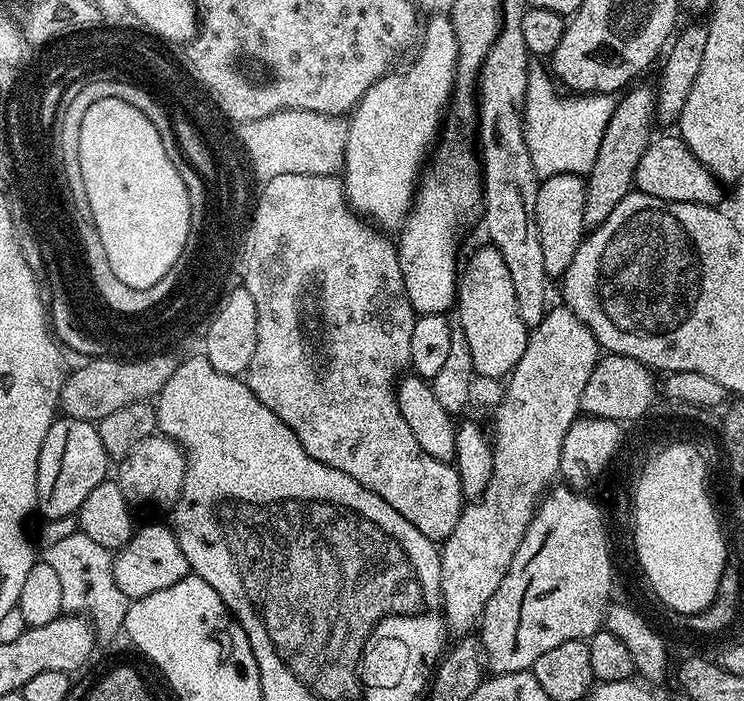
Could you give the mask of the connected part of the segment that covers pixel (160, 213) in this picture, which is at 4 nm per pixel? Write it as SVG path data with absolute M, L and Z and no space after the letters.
M102 98L94 101L82 118L78 134L75 159L80 160L78 180L85 186L93 221L101 236L102 247L109 258L110 270L128 287L154 286L176 263L176 252L185 244L184 228L188 228L188 204L186 183L174 168L170 155L162 146L162 139L154 123L121 98Z

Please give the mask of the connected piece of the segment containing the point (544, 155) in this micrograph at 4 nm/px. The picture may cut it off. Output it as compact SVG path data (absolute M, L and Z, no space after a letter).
M533 67L529 71L527 82L527 98L524 103L524 127L527 134L527 149L531 152L531 161L537 176L548 179L558 174L574 173L587 175L593 168L594 159L597 157L598 147L602 142L606 126L616 109L615 97L609 93L585 94L558 94L554 92L555 81L551 73L545 68Z

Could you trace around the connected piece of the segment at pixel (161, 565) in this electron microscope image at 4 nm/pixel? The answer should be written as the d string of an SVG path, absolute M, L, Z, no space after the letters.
M148 524L141 532L140 529L133 531L130 542L115 553L116 582L129 601L146 598L146 594L158 594L158 590L166 590L166 586L174 586L174 582L189 575L186 554L182 554L182 546L178 546L176 533L164 524Z

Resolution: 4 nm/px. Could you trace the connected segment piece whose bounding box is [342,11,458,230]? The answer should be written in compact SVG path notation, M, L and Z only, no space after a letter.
M447 11L434 13L425 24L423 21L422 35L418 44L421 44L421 48L416 61L405 72L393 70L378 82L374 82L374 86L370 86L370 90L362 94L347 121L348 137L342 169L344 194L359 215L367 218L381 230L399 229L408 219L417 183L441 135L442 121L446 116L448 102L452 99L452 85L456 82L458 38L454 38L452 18Z

